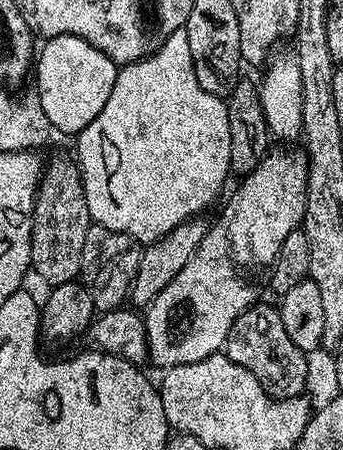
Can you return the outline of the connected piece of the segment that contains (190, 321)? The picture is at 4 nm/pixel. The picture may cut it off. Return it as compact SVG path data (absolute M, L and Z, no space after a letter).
M271 151L260 162L260 166L256 166L256 170L252 170L248 175L241 177L237 181L238 189L230 196L230 201L222 208L222 213L207 227L203 241L196 247L192 258L185 263L184 268L168 282L168 286L164 286L164 290L160 290L160 294L154 297L152 303L145 309L144 319L146 322L146 337L148 338L148 346L150 354L149 363L152 365L159 364L162 370L175 368L181 364L191 364L192 362L200 362L204 358L221 353L226 347L226 339L228 338L228 330L232 330L232 322L236 322L236 318L240 318L240 314L244 314L244 310L248 310L250 305L259 299L258 296L269 285L270 272L274 268L276 258L280 254L280 246L284 246L284 238L288 238L288 234L299 231L302 219L304 218L304 206L306 205L306 183L308 182L308 165L305 155L298 154L293 156L290 152L274 152Z

